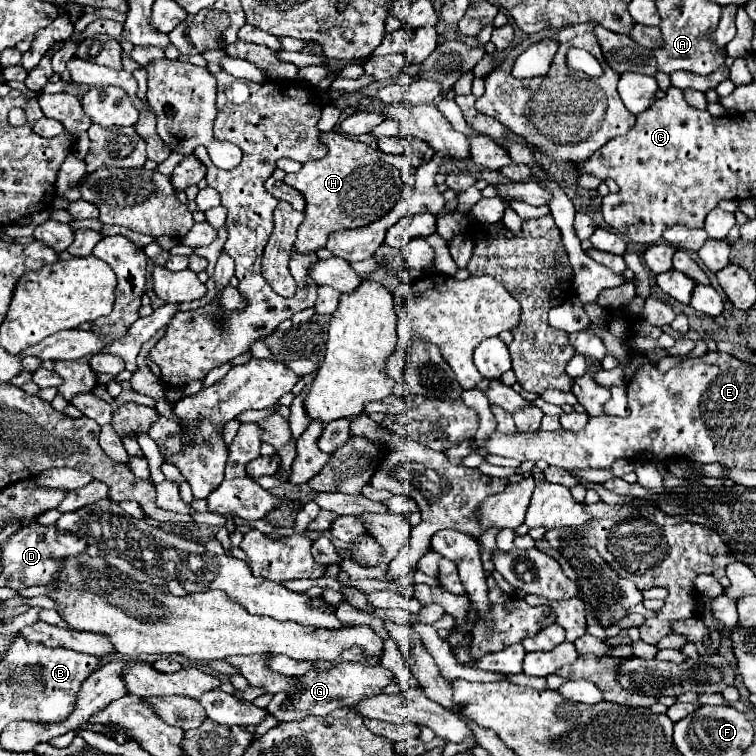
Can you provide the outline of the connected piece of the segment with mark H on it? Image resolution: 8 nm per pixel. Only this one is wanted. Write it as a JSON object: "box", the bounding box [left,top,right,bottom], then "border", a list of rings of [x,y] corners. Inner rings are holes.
{"box":[284,133,402,253],"border":[[[322,133],[322,143],[326,145],[326,157],[318,161],[308,161],[294,175],[286,175],[284,183],[298,189],[306,197],[306,217],[300,223],[298,239],[294,243],[294,251],[316,253],[326,247],[328,235],[340,229],[356,229],[366,227],[378,219],[382,219],[400,199],[402,179],[400,171],[388,163],[384,163],[376,149],[362,141],[354,141],[340,133]],[[382,181],[382,183],[372,183]],[[392,181],[392,183],[388,183]]]}

